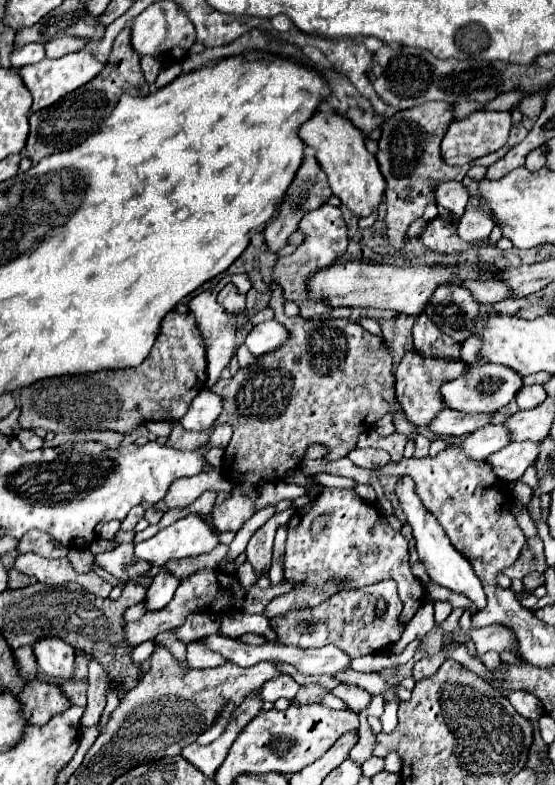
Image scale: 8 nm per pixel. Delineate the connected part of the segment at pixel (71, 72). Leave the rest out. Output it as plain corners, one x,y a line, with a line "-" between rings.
80,50
80,52
60,56
60,58
44,58
38,64
28,64
28,66
20,68
20,76
22,76
22,82
28,86
32,98
34,98
32,110
42,110
42,108
58,102
62,96
70,94
72,90
84,86
92,78
96,78
98,72
104,70
104,66
106,66
106,62
98,62
92,56
92,52

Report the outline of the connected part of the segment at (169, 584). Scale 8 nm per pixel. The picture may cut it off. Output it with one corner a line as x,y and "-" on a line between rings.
168,570
158,572
158,576
152,580
148,594
146,594
146,608
148,610
164,608
174,598
176,588
178,588
178,580
172,572
168,572

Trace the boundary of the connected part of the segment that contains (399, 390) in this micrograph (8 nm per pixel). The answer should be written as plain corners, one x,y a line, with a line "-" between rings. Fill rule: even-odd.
406,352
396,368
396,400
402,406
402,412
406,408
406,418
416,428
428,428
430,422
436,418
436,414
444,408
444,400
440,396
440,386
444,382
456,380
466,374
466,364
462,360
446,360
446,358
424,358
420,354

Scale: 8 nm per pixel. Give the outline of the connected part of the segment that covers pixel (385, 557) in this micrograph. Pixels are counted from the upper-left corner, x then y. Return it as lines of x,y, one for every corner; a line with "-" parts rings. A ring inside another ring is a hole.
324,488
318,498
298,508
288,522
288,542
284,558
284,578
294,584
322,586
326,580
348,578
350,588
362,588
386,579
396,580
404,614
400,620
408,622
418,610
418,598
426,598
424,586
410,572
408,540
390,528
384,516
362,500
352,488
-
330,514
330,524
320,536
310,536
310,524
316,516

